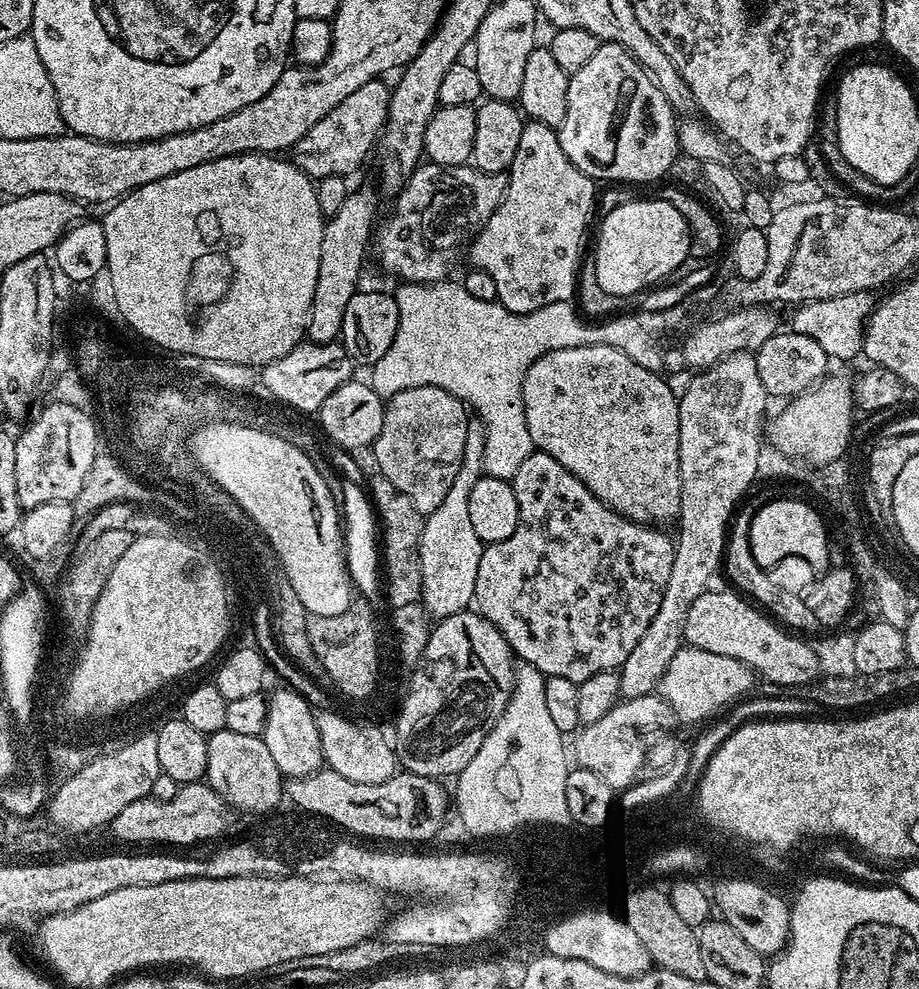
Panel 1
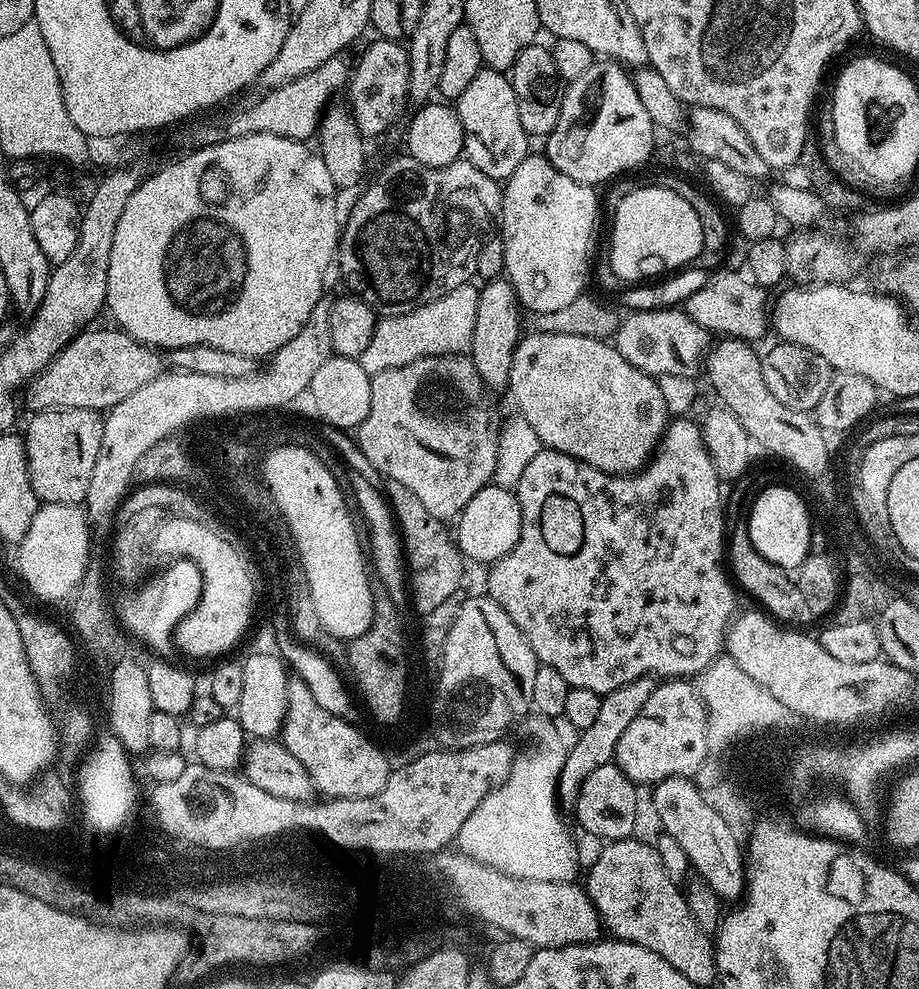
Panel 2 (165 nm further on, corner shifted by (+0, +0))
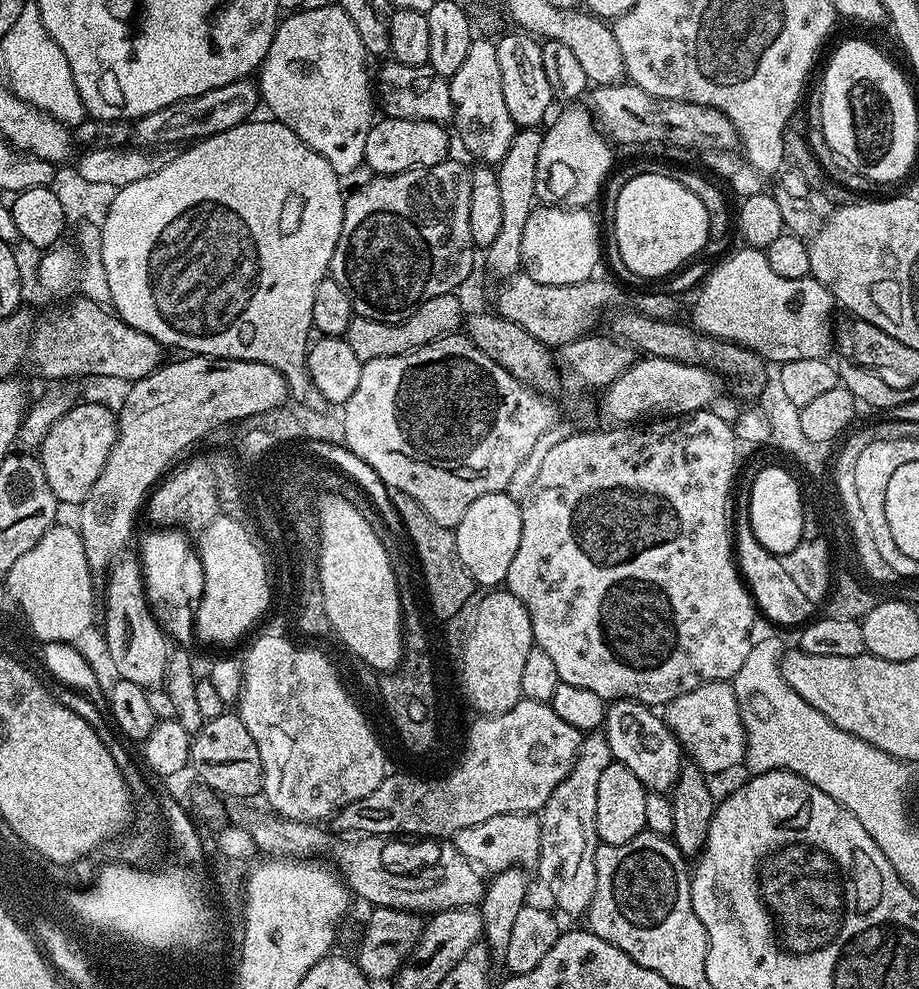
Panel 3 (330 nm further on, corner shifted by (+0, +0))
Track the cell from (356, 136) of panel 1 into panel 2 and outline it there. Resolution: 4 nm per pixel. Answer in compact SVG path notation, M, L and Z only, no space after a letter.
M373 39L373 44L360 56L360 61L351 69L346 93L347 107L350 109L361 136L380 136L400 116L404 107L409 107L408 83L410 82L410 62L408 49L401 41Z

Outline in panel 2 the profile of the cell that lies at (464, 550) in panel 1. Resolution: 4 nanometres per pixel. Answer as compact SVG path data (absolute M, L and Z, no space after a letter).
M507 278L487 281L480 288L478 298L478 314L474 314L474 334L470 359L474 362L474 370L478 370L478 378L482 378L485 389L504 392L508 387L510 366L514 362L514 350L520 343L522 309L516 298L514 286Z

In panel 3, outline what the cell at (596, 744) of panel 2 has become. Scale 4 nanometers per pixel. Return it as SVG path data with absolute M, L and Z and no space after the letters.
M603 731L585 735L570 774L554 786L554 794L546 798L538 816L540 859L536 861L534 871L540 875L545 890L552 895L553 902L557 904L555 907L568 916L583 917L594 898L596 848L601 844L598 838L598 782L606 766L613 763L610 742Z

